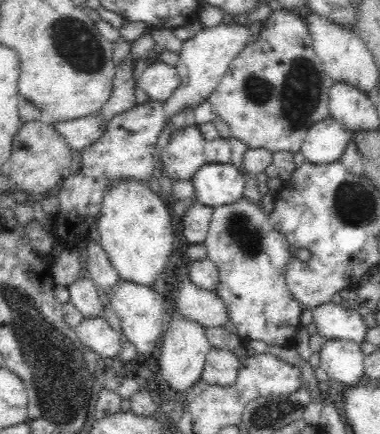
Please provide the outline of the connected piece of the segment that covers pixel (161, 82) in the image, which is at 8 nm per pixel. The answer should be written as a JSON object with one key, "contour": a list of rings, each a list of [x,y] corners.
{"contour":[[[161,61],[138,69],[137,85],[145,91],[149,99],[165,101],[180,84],[179,72],[176,66]]]}

